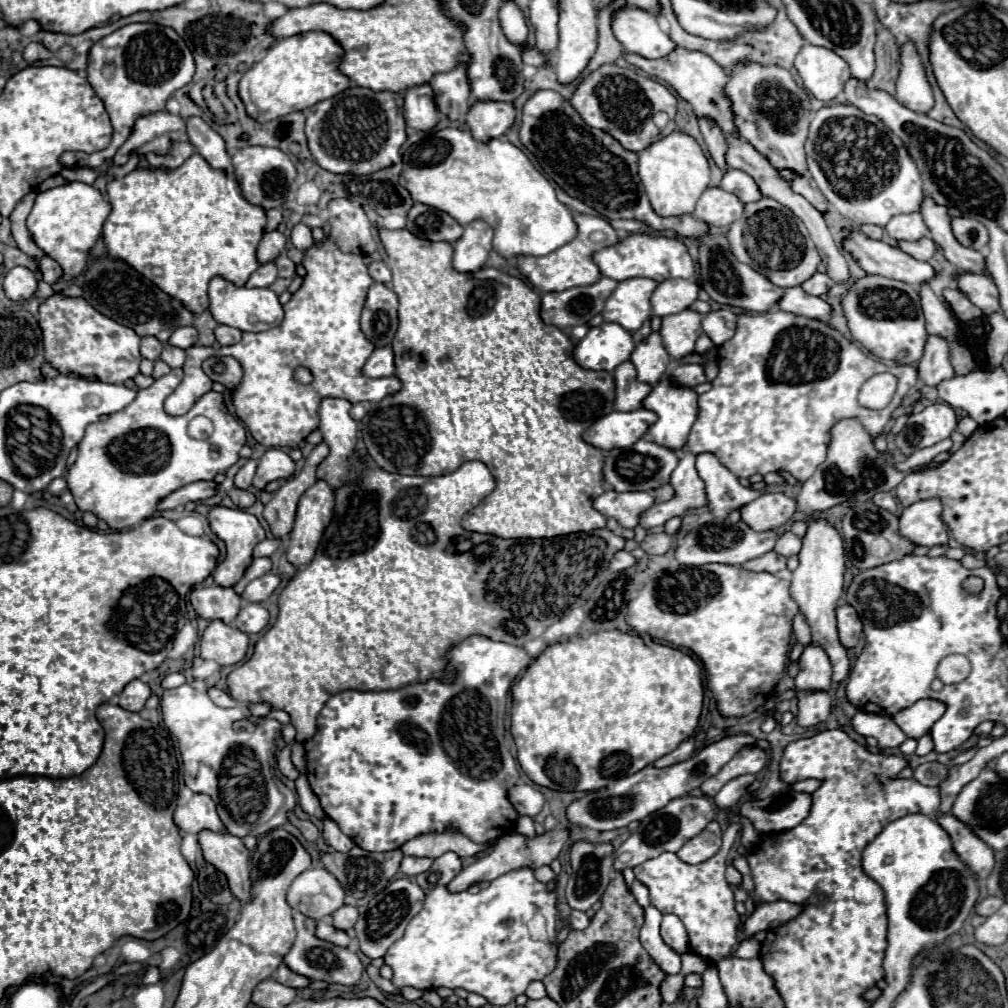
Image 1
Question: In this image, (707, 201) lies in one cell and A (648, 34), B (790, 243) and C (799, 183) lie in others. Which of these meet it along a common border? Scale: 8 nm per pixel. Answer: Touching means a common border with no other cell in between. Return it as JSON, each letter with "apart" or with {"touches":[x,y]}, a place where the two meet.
{"A":"apart","B":{"touches":[737,218]},"C":"apart"}

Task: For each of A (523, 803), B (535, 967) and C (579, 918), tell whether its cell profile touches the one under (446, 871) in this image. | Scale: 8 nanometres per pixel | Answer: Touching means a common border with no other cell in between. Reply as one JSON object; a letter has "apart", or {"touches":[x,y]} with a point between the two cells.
{"A":"apart","B":{"touches":[436,887]},"C":"apart"}

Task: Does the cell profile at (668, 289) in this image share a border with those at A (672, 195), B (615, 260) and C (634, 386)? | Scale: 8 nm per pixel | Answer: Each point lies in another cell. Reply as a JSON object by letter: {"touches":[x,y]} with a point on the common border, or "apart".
{"A":"apart","B":{"touches":[676,278]},"C":"apart"}

